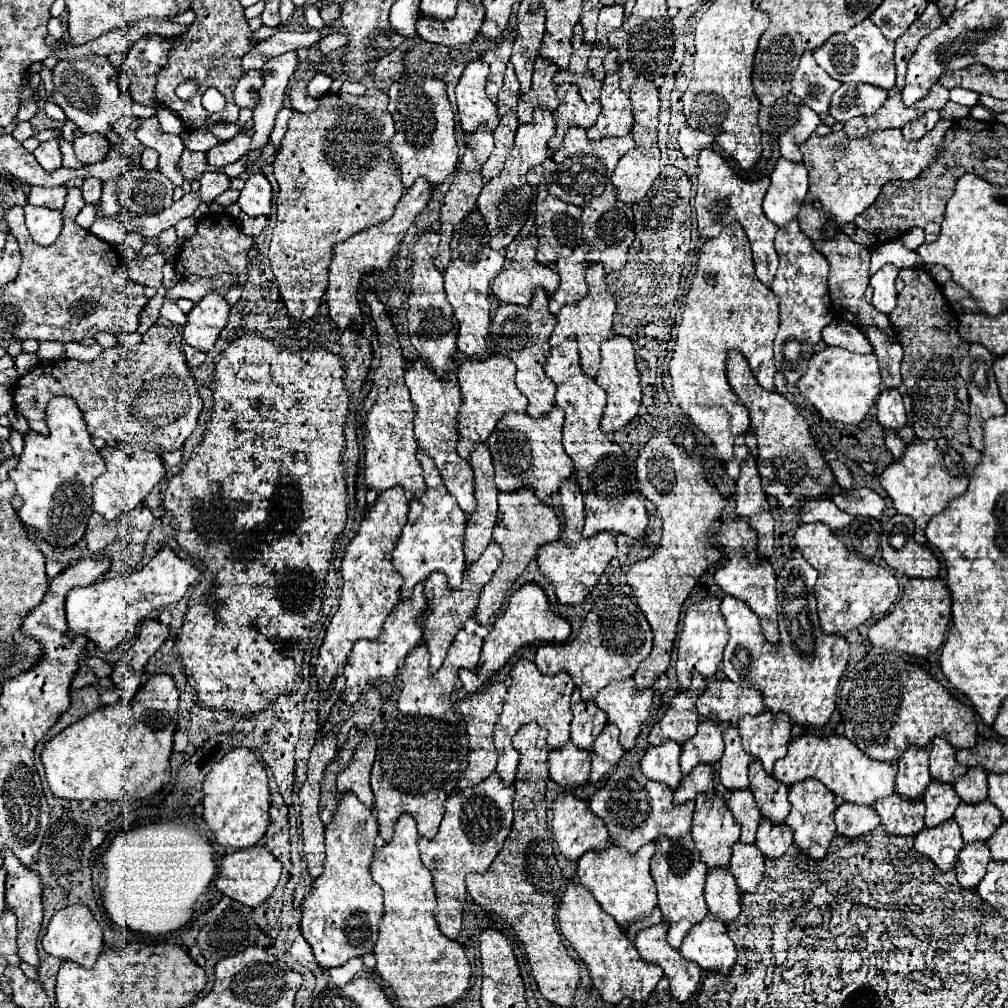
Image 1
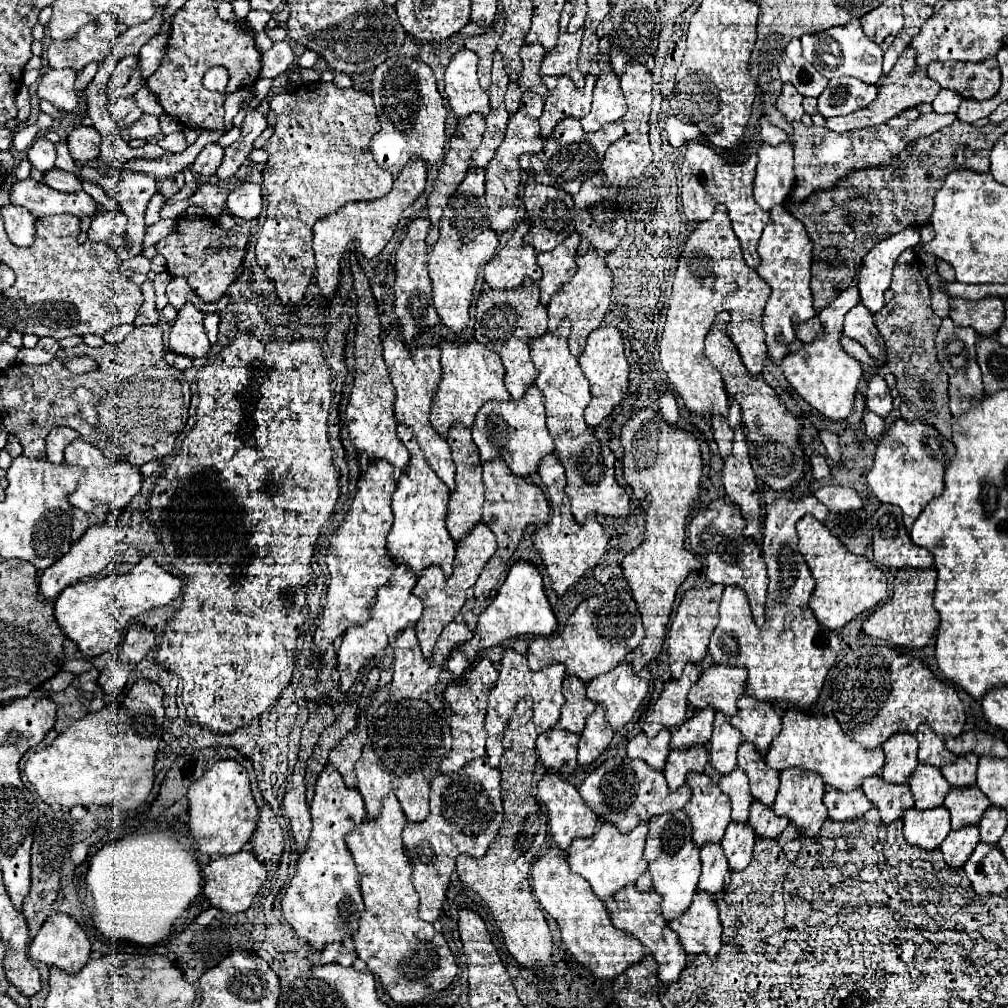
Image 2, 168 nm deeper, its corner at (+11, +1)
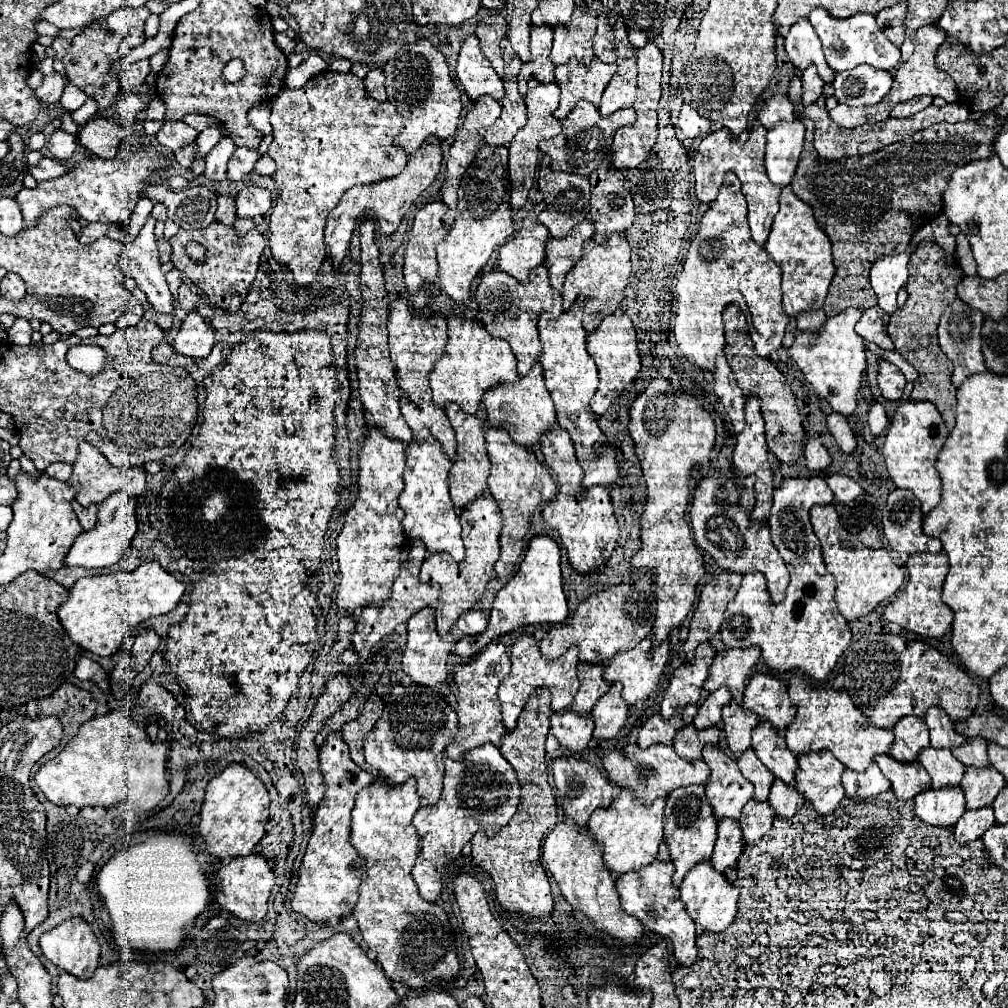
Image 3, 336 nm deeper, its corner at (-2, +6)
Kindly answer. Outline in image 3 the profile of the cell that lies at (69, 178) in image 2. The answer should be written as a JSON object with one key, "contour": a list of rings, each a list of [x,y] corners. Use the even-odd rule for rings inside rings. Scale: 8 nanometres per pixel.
{"contour":[[[43,157],[37,167],[29,167],[29,173],[31,173],[37,181],[61,177],[61,175],[65,175],[67,171],[69,171],[69,169],[67,169],[63,163],[55,161],[55,159],[49,159],[49,157]]]}

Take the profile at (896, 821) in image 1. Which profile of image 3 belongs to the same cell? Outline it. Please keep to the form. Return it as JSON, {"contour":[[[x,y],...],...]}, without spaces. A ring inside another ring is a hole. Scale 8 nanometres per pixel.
{"contour":[[[879,755],[875,759],[883,775],[891,781],[891,789],[897,799],[913,799],[931,787],[931,779],[921,763],[899,763],[889,755]]]}

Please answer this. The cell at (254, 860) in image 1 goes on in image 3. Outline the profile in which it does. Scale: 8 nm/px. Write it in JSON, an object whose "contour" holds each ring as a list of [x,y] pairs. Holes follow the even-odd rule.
{"contour":[[[251,853],[247,857],[233,857],[227,865],[219,869],[217,875],[219,875],[219,887],[215,891],[215,899],[223,909],[247,921],[261,921],[265,917],[269,893],[275,885],[275,875],[263,855]]]}

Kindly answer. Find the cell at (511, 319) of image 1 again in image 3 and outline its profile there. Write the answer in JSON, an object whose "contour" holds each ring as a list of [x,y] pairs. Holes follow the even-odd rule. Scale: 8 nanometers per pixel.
{"contour":[[[545,265],[535,267],[529,273],[529,283],[521,285],[515,279],[511,279],[507,273],[503,271],[491,271],[487,275],[483,275],[483,279],[479,281],[477,289],[475,289],[475,297],[479,303],[479,313],[481,313],[481,321],[483,327],[487,329],[489,335],[493,337],[501,337],[505,339],[515,357],[517,357],[517,369],[519,375],[525,377],[533,365],[539,359],[539,351],[541,351],[541,343],[537,337],[537,319],[541,313],[549,313],[551,319],[557,319],[563,313],[561,307],[561,293],[553,291],[553,287],[549,285],[549,273]]]}

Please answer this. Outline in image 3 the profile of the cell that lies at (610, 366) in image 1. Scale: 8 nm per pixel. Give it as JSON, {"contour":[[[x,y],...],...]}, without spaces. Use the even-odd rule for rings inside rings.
{"contour":[[[609,315],[601,321],[601,325],[589,333],[587,337],[587,351],[593,357],[597,369],[599,369],[599,389],[595,393],[595,397],[591,399],[591,411],[601,415],[609,409],[609,405],[613,403],[613,399],[627,389],[641,371],[641,357],[637,353],[637,341],[635,341],[635,327],[631,323],[631,319],[627,315]]]}

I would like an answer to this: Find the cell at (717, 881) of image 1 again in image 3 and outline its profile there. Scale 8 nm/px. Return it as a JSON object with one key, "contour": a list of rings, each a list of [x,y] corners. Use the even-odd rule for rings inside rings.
{"contour":[[[723,819],[723,823],[719,823],[719,835],[717,835],[717,843],[711,857],[713,869],[725,875],[729,869],[735,867],[743,847],[745,843],[739,831],[739,823],[731,819]]]}

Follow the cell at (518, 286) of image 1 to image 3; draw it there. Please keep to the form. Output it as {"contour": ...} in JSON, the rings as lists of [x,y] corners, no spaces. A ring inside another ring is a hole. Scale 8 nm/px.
{"contour":[[[533,211],[525,217],[519,233],[499,249],[499,269],[515,277],[519,283],[527,283],[527,275],[537,265],[545,263],[545,243],[549,231],[537,221]]]}

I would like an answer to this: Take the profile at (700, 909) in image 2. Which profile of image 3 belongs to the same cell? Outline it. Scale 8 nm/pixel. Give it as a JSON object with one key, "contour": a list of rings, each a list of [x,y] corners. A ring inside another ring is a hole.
{"contour":[[[699,863],[699,865],[695,865],[691,869],[691,873],[685,875],[683,883],[679,885],[679,891],[681,891],[681,901],[685,905],[685,911],[695,921],[695,925],[701,927],[703,931],[721,933],[737,917],[737,897],[739,897],[739,891],[727,881],[725,875],[719,875],[711,867],[711,863]]]}

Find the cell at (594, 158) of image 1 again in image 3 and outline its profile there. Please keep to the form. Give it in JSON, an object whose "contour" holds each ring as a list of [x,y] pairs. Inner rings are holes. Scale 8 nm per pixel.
{"contour":[[[577,103],[575,111],[571,111],[571,115],[567,115],[567,119],[563,119],[561,123],[563,123],[563,131],[555,139],[541,141],[539,151],[551,157],[551,169],[553,171],[589,177],[613,153],[615,131],[619,127],[635,123],[635,109],[629,107],[629,109],[617,111],[611,117],[601,117],[593,103]]]}

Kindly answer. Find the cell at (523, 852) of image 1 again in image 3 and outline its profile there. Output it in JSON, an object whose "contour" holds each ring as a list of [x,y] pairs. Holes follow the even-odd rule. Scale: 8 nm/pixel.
{"contour":[[[545,689],[535,691],[525,703],[515,731],[503,735],[499,749],[503,757],[511,763],[521,785],[521,803],[513,819],[493,837],[485,839],[477,833],[471,839],[473,863],[483,867],[495,881],[495,893],[501,907],[509,913],[527,915],[529,919],[547,921],[553,911],[553,897],[549,889],[549,879],[541,865],[541,847],[547,833],[557,825],[557,805],[553,791],[547,783],[545,765],[545,739],[550,729],[551,693]]]}

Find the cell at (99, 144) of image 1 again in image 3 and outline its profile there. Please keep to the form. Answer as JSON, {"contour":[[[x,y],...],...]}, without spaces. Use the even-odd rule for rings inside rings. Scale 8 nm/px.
{"contour":[[[103,117],[89,119],[79,129],[79,141],[83,143],[83,147],[103,159],[113,159],[117,155],[119,143],[125,139],[125,135],[127,131],[121,123]]]}

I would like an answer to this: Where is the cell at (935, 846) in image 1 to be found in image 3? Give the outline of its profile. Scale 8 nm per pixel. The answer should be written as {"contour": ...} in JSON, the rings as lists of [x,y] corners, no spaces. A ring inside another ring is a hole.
{"contour":[[[943,787],[943,791],[923,791],[915,797],[915,813],[921,821],[935,827],[953,827],[965,811],[961,787]]]}

